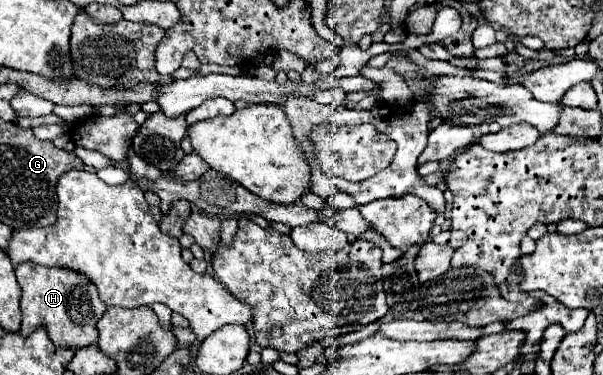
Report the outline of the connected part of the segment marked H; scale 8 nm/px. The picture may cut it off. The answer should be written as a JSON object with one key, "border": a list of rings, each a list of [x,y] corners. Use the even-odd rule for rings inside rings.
{"border":[[[24,262],[16,268],[16,278],[22,288],[20,308],[22,308],[22,328],[20,334],[26,338],[36,328],[44,326],[50,340],[58,348],[80,350],[84,346],[96,344],[96,322],[102,318],[106,306],[100,302],[96,294],[96,286],[88,282],[82,274],[72,274],[72,270],[46,268],[36,266],[32,262]]]}

